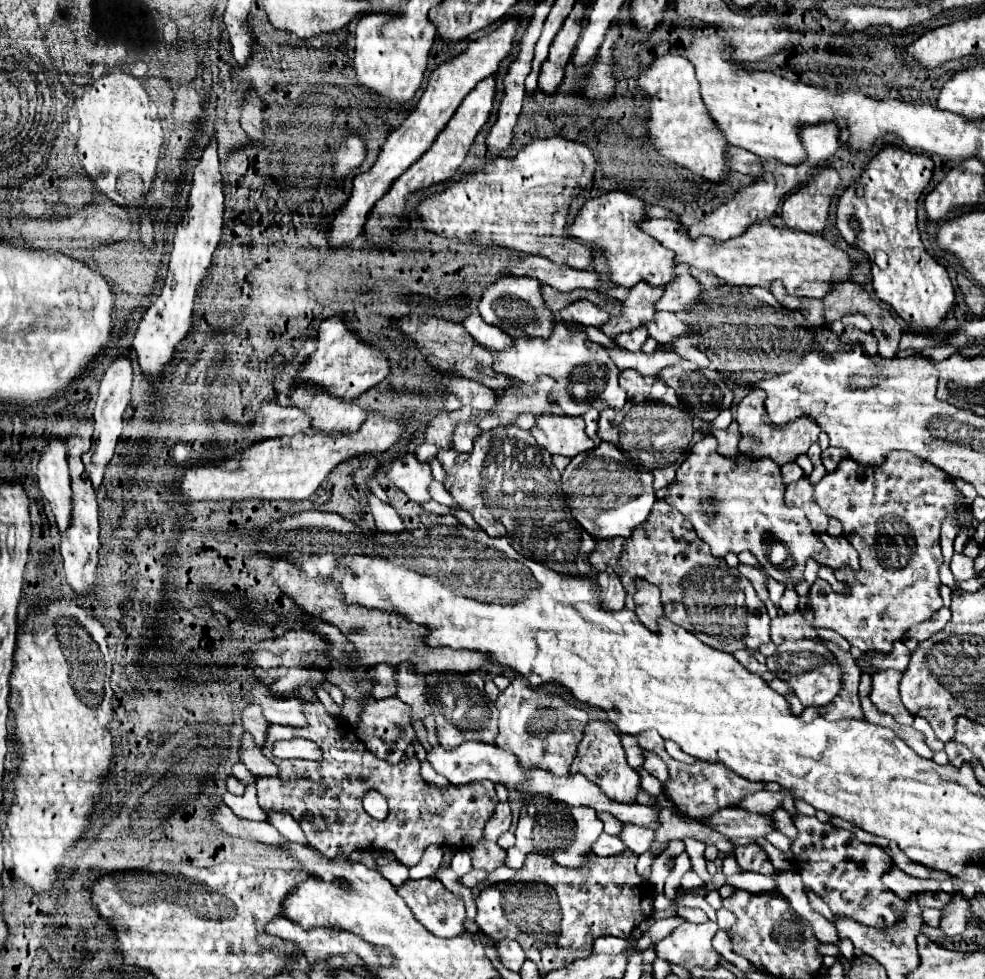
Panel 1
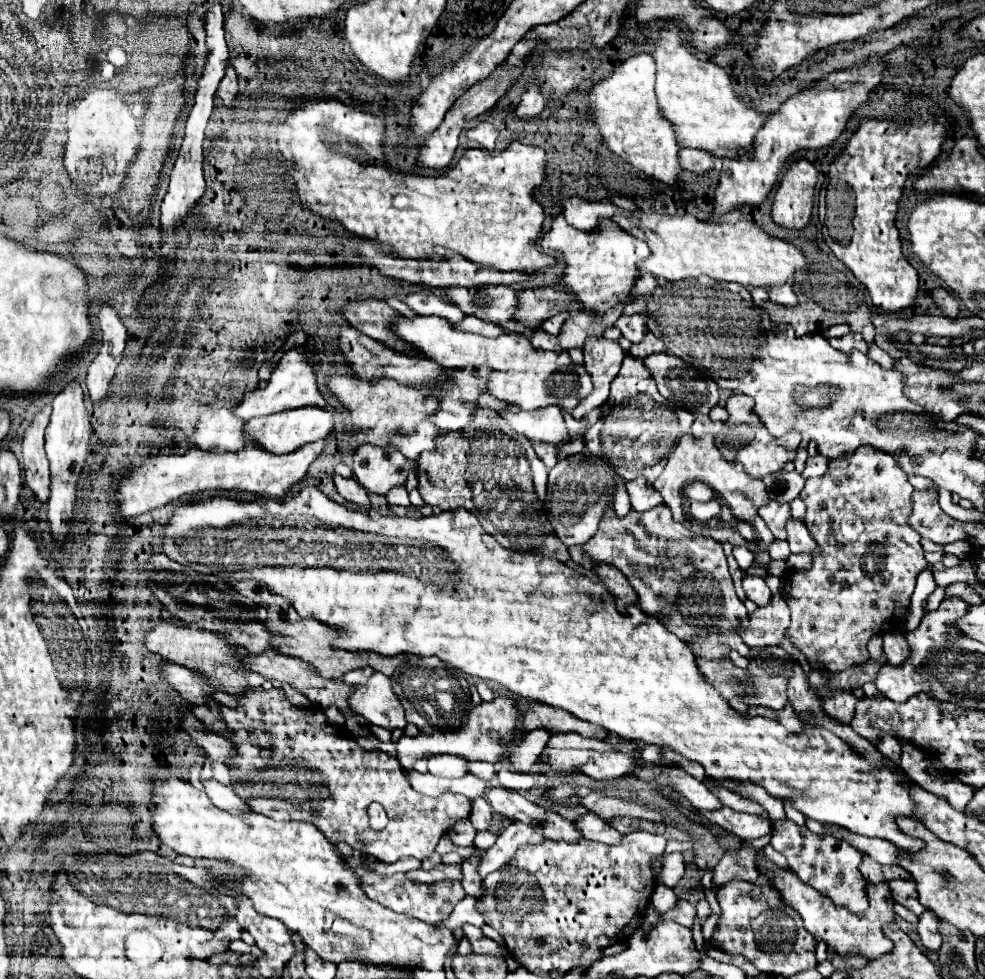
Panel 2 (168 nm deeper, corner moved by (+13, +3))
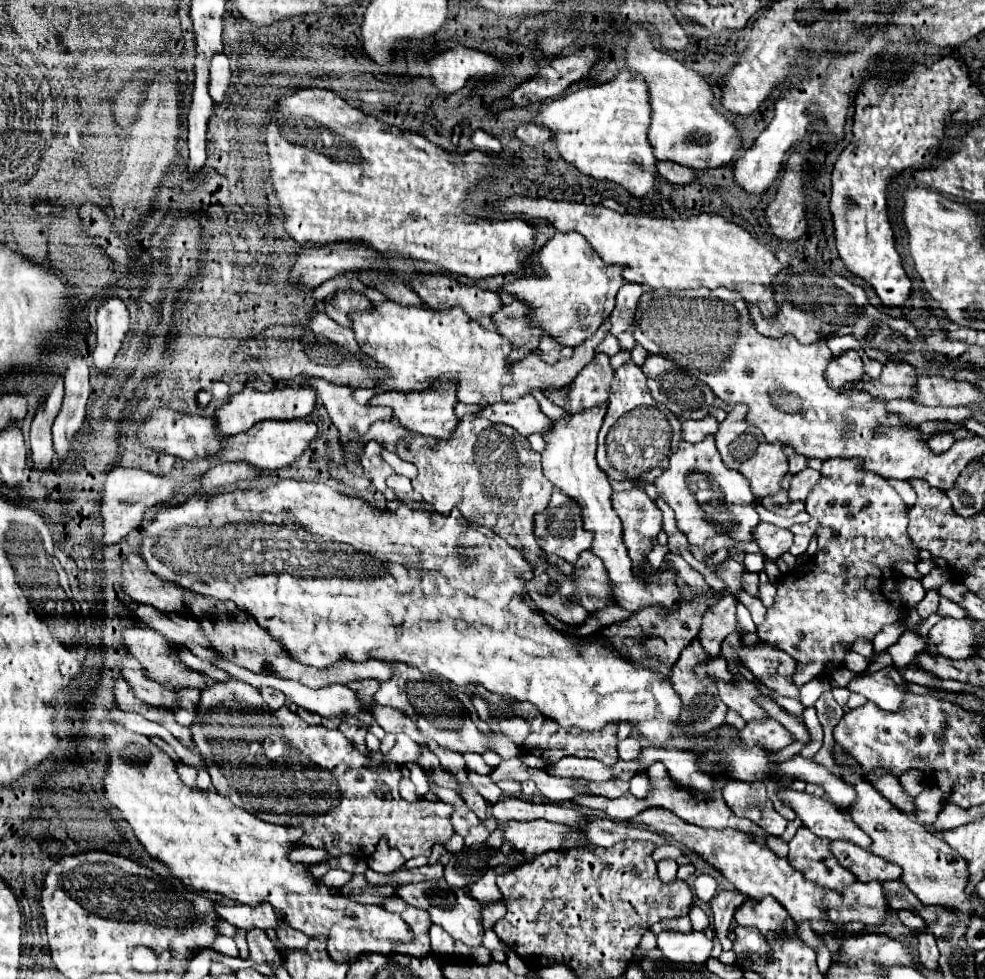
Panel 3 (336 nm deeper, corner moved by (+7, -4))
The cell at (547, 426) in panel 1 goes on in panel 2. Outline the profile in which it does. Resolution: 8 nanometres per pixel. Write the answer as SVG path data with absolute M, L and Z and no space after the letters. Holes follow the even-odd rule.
M510 405L508 411L502 413L508 425L528 437L532 443L550 443L550 445L566 445L570 441L566 421L560 407L544 407L536 411L524 411L516 405Z

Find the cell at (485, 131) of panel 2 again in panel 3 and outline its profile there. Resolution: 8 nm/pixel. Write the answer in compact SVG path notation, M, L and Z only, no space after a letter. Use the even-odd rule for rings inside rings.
M476 130L476 132L472 134L472 142L474 142L474 146L478 146L480 150L490 152L490 154L496 154L496 152L500 152L500 150L502 150L500 140L498 140L498 138L494 138L492 134L484 132L484 130Z

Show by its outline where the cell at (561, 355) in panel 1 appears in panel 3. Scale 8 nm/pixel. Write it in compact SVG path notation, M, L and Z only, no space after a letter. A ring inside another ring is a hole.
M384 300L382 304L372 304L372 310L366 312L352 312L352 330L356 332L356 342L360 350L368 356L372 356L382 368L388 368L391 377L386 381L380 381L374 388L357 389L354 391L354 399L364 405L372 396L387 391L412 392L412 390L424 390L430 388L436 380L452 378L456 382L456 396L458 402L464 404L478 404L482 400L488 400L490 404L500 400L500 392L506 384L510 384L510 366L506 364L506 342L498 332L482 328L478 322L470 320L460 308L450 310L434 310L434 308L422 308L422 306L400 306L394 300Z

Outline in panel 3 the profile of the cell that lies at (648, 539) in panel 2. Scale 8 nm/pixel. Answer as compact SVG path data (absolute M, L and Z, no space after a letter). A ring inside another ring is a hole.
M642 488L614 492L612 506L622 520L624 544L630 558L634 564L638 564L638 568L642 568L648 552L652 550L652 540L656 540L658 532L662 530L662 512Z

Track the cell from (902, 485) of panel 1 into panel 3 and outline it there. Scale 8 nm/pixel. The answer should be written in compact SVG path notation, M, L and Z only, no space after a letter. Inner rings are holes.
M858 458L824 460L820 482L804 500L808 514L818 520L818 550L810 564L800 564L790 572L794 578L784 574L776 582L778 592L774 604L768 608L766 620L758 626L758 636L764 642L774 642L796 660L796 672L792 678L796 688L804 686L812 678L818 678L820 674L826 674L826 658L830 666L840 666L844 654L850 652L856 638L864 636L872 640L886 624L902 618L904 604L894 592L896 572L892 570L892 562L918 562L918 550L906 536L906 504L882 476L860 470L858 464Z

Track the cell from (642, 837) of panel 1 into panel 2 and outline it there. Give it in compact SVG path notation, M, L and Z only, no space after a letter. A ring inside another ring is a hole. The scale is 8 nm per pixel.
M586 813L574 823L582 837L588 841L600 841L606 845L618 845L618 841L622 841L622 833L618 833L608 821L604 821L596 813Z

